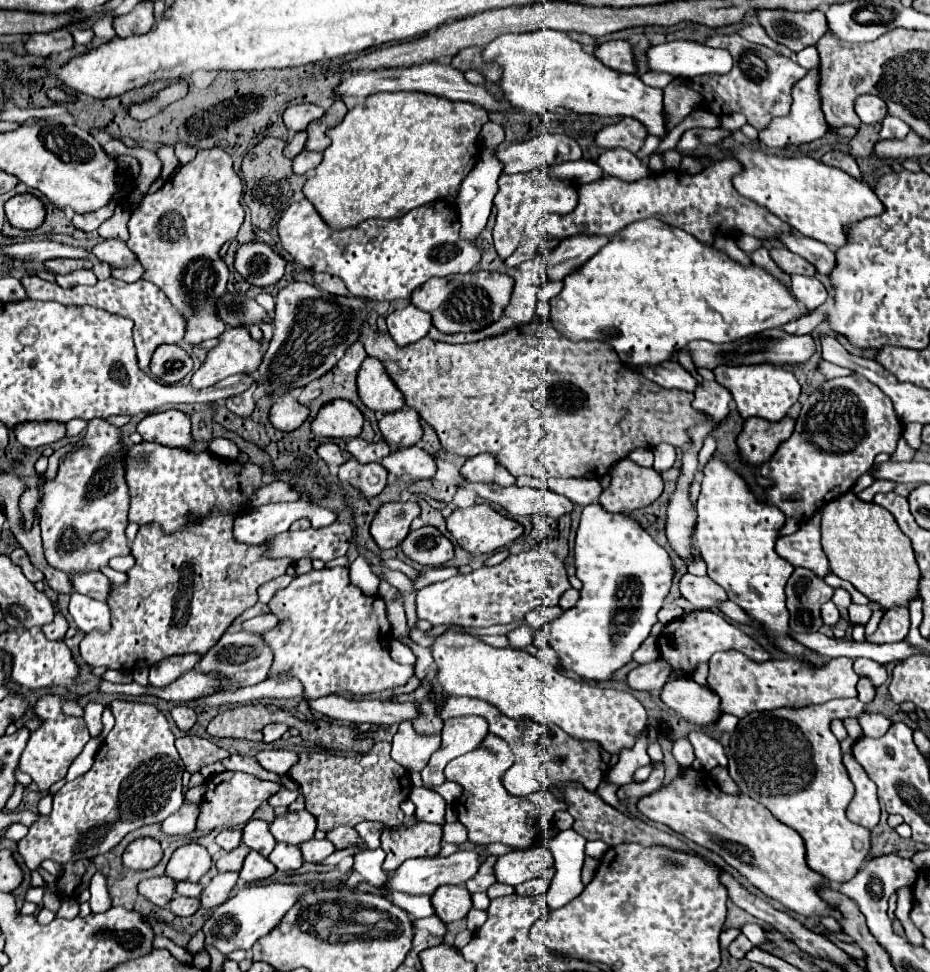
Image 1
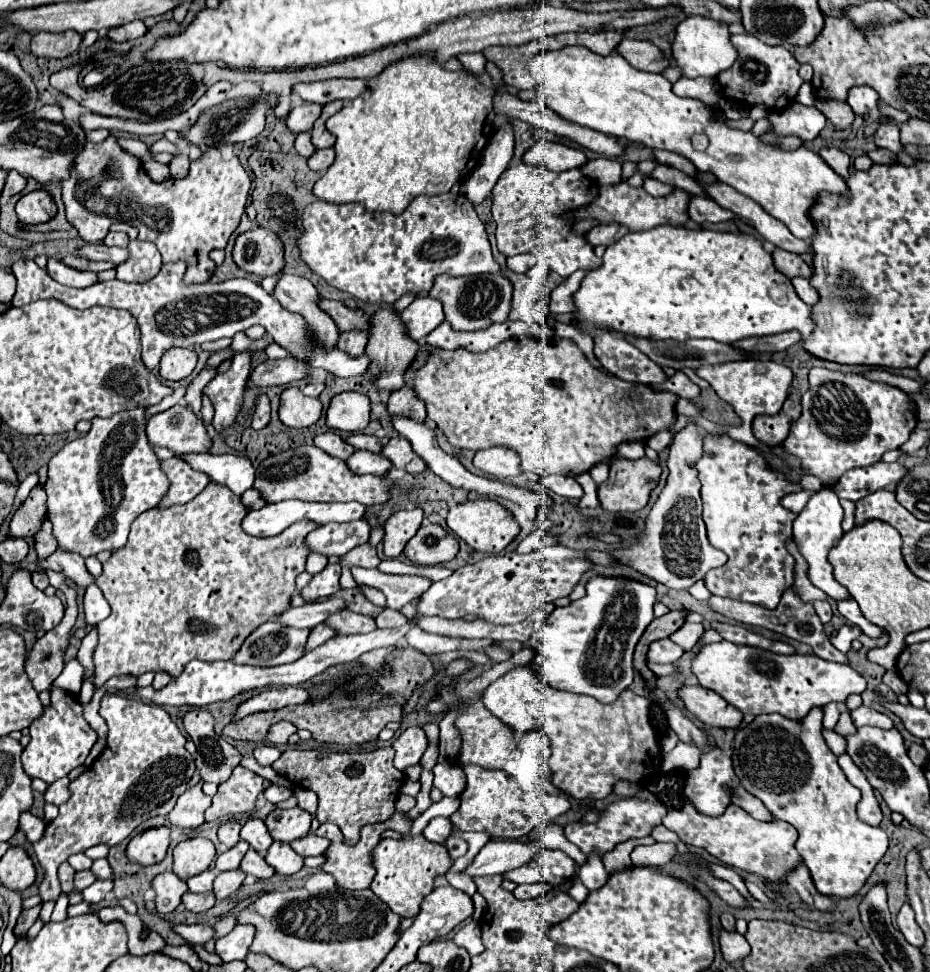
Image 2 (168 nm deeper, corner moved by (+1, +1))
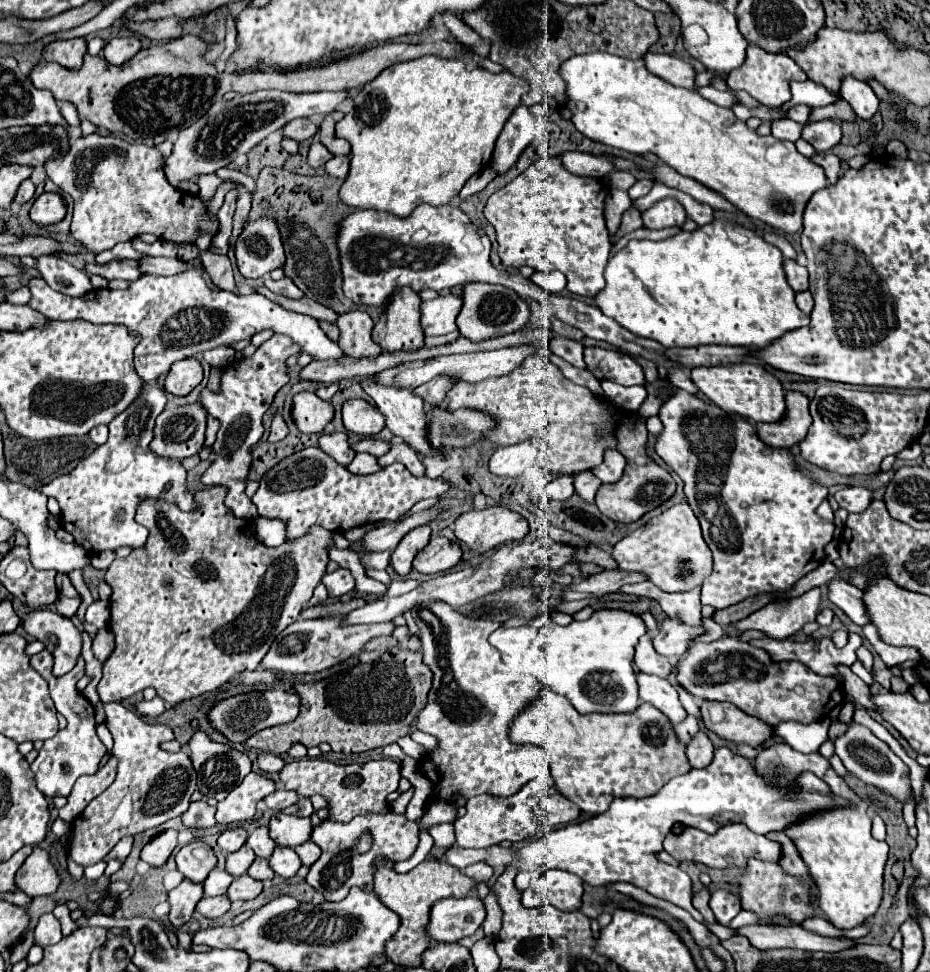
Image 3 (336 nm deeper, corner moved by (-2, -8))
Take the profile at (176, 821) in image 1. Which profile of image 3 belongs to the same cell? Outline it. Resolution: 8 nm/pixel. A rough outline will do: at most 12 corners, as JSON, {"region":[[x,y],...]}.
{"region":[[193,802],[181,816],[189,828],[215,826],[215,808]]}

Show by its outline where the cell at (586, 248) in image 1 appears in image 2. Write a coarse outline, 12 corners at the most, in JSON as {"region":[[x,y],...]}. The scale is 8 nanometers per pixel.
{"region":[[618,223],[592,227],[584,239],[596,245],[612,245],[628,233]]}

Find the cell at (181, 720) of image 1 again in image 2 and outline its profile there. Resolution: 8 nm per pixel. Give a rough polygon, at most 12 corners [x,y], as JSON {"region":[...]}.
{"region":[[204,709],[184,715],[202,781],[220,785],[240,763]]}

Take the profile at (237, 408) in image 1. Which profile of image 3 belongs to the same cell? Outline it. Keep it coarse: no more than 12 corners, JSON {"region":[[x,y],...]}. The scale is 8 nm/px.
{"region":[[281,414],[273,418],[269,442],[279,442],[289,434]]}

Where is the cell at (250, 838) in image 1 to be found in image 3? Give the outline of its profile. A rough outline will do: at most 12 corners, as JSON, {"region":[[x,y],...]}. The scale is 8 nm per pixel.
{"region":[[269,828],[249,834],[249,846],[259,858],[269,858],[277,844]]}

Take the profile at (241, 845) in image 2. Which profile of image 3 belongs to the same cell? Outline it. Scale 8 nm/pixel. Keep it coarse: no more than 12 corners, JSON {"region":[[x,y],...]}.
{"region":[[243,846],[227,856],[227,872],[243,876],[255,860]]}

